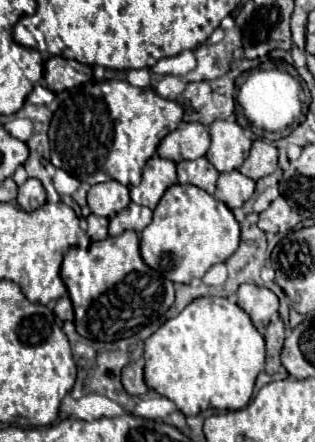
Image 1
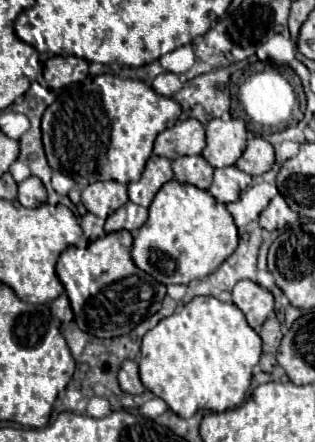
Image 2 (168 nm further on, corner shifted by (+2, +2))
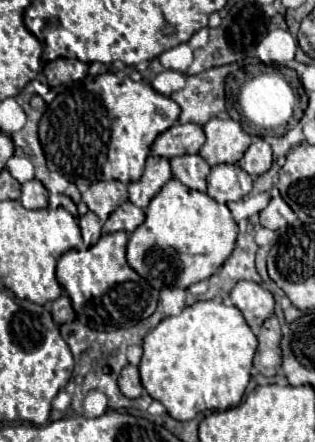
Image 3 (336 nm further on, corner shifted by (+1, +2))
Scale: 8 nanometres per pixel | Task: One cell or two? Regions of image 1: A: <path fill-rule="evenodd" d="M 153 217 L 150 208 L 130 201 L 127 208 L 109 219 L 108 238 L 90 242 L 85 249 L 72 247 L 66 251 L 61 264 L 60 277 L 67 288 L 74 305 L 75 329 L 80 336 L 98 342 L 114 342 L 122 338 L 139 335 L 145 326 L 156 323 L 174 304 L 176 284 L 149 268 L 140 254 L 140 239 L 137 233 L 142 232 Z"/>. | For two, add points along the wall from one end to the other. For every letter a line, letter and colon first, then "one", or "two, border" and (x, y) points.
A: two, border (136, 233), (133, 230), (125, 230), (115, 236), (109, 236)

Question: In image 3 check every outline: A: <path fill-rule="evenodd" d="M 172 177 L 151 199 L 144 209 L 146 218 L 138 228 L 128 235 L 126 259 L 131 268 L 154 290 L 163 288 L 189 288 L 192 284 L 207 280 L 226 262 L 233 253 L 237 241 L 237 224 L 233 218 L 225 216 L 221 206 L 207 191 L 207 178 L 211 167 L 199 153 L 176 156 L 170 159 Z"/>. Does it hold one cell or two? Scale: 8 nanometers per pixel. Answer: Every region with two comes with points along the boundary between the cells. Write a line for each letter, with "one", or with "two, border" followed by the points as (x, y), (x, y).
A: two, border (172, 177), (176, 177), (188, 187), (205, 193)

